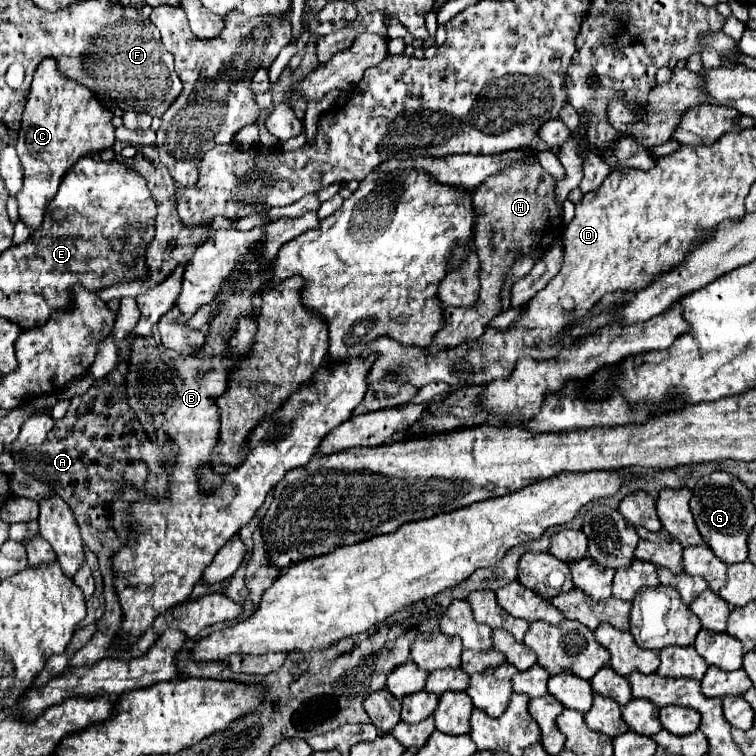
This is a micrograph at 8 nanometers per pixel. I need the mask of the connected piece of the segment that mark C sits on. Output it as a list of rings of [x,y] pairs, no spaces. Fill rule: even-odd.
[[[54,58],[42,60],[32,80],[16,142],[16,150],[24,166],[24,186],[18,194],[18,212],[32,230],[42,226],[46,204],[54,198],[64,172],[78,158],[114,144],[112,116],[114,114],[90,88],[62,76]]]

